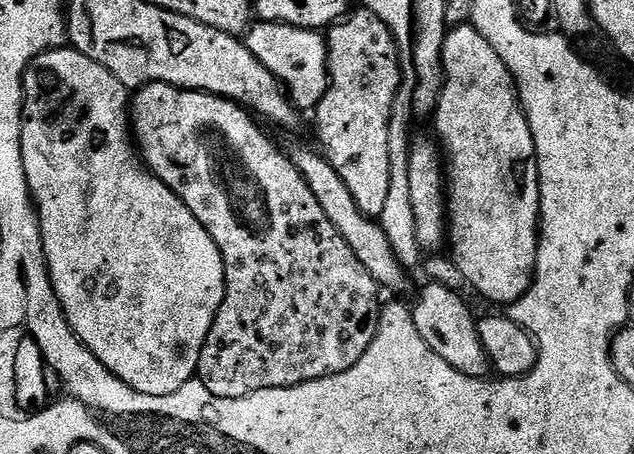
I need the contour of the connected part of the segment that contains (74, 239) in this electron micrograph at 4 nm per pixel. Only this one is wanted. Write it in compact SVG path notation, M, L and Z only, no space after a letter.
M75 49L43 52L25 71L25 103L21 106L21 152L29 191L33 195L37 216L41 219L41 236L49 279L53 283L58 301L61 302L69 328L111 374L119 377L119 381L131 385L131 389L147 393L151 397L167 397L167 393L183 389L183 385L187 385L196 376L207 333L211 333L211 325L225 296L225 266L207 229L199 225L199 221L193 216L191 209L183 205L181 198L145 166L131 138L130 92L106 67Z

